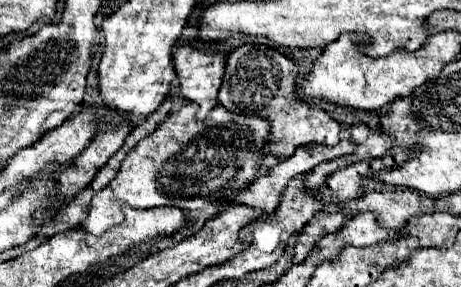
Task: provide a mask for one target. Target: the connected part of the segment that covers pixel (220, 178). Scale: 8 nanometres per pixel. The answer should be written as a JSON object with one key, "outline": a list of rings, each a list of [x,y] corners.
{"outline":[[[185,104],[127,154],[113,184],[93,196],[89,216],[81,224],[83,230],[99,236],[107,228],[121,224],[125,219],[122,204],[131,208],[177,206],[183,210],[203,210],[219,202],[229,204],[259,178],[263,148],[271,132],[269,122],[259,116],[231,112],[221,104],[201,122],[195,114],[197,104]]]}

